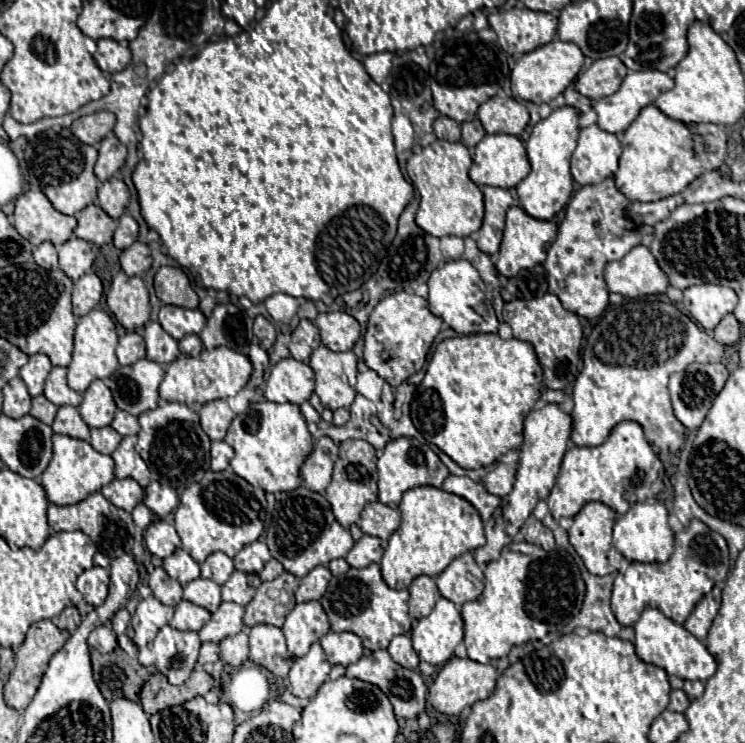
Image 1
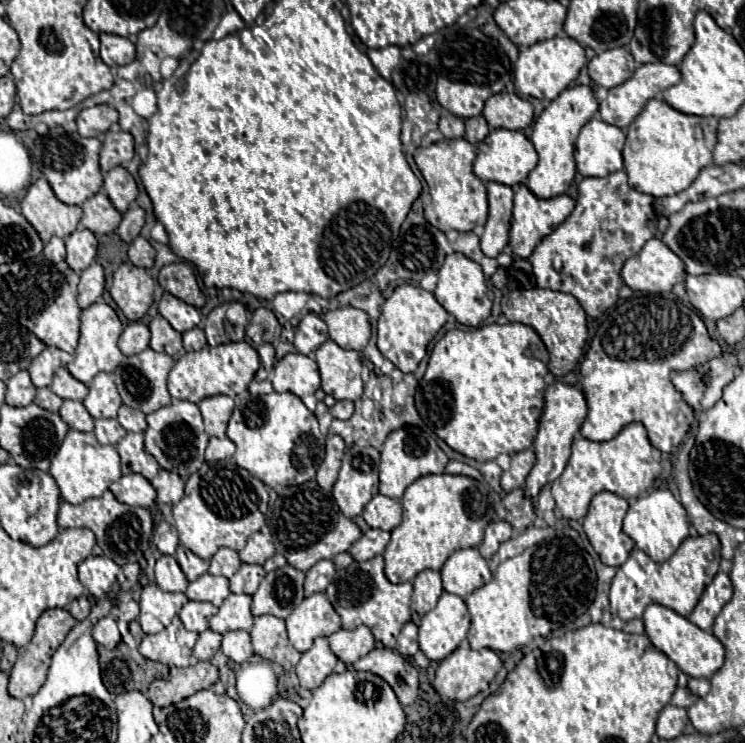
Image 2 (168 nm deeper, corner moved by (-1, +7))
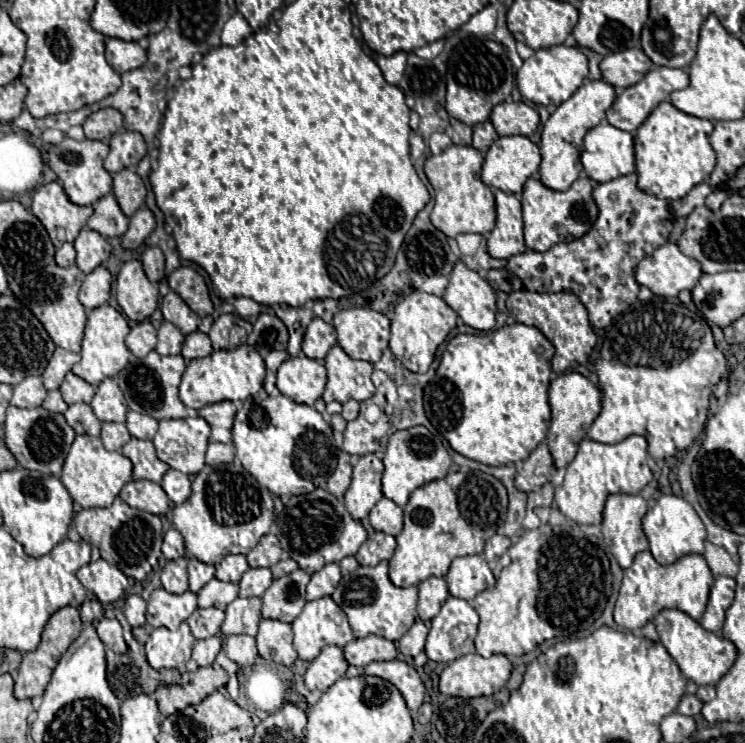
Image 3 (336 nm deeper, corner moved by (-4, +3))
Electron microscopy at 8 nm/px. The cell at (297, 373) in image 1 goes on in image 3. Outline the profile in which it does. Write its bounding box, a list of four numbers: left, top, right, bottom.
[278,355,326,405]

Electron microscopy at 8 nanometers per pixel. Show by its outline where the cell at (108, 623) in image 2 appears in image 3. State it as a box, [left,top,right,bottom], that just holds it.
[96,619,128,653]

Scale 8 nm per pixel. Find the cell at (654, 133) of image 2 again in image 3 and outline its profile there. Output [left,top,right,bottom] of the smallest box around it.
[634,101,716,199]

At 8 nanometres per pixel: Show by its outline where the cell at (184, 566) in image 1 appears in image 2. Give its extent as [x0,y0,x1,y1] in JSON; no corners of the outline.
[175,547,209,581]

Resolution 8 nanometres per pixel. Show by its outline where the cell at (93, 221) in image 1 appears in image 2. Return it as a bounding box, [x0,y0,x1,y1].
[81,191,121,235]

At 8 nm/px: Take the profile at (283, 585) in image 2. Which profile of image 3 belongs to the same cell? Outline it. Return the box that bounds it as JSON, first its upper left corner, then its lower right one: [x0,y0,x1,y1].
[262,569,310,623]

